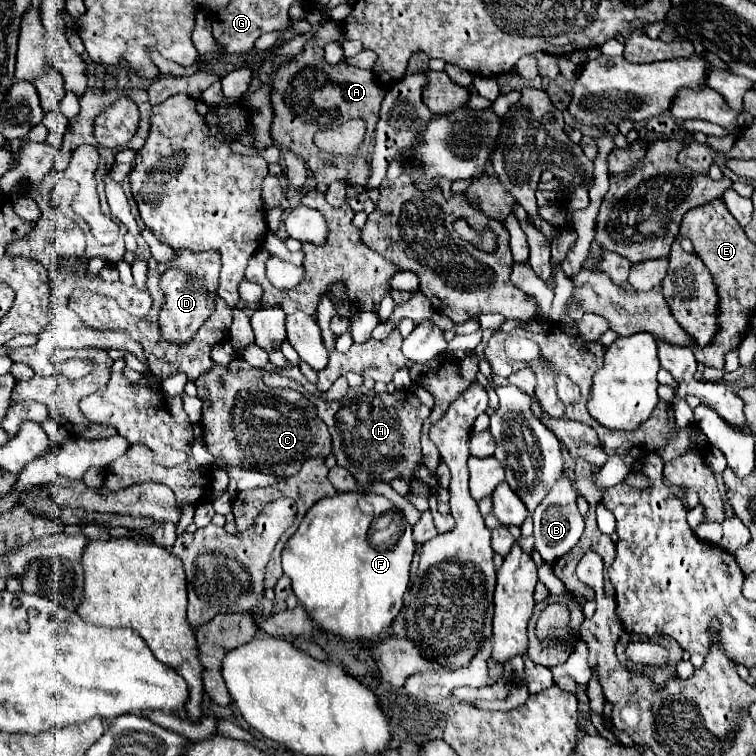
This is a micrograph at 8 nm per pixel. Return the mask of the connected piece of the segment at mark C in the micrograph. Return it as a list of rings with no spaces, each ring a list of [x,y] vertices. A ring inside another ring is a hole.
[[[233,358],[229,364],[221,366],[215,364],[207,374],[201,374],[195,380],[199,398],[207,394],[211,406],[207,412],[203,412],[201,428],[205,436],[205,446],[215,454],[215,458],[221,458],[229,466],[239,466],[245,470],[257,470],[263,474],[273,476],[291,476],[297,474],[301,464],[307,458],[313,456],[329,456],[331,454],[331,434],[325,424],[315,424],[317,416],[309,412],[309,400],[291,390],[291,388],[269,388],[263,384],[263,370],[251,368],[239,358]]]

